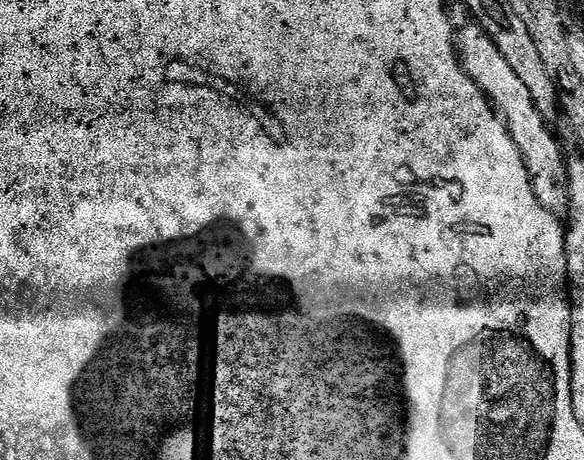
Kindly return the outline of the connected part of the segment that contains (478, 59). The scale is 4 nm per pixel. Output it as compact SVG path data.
M469 23L455 30L454 44L456 56L464 73L470 75L472 82L488 96L492 108L496 110L503 121L508 134L514 139L518 151L524 160L524 166L528 172L528 178L532 184L534 195L546 211L557 215L568 212L568 166L566 156L560 151L560 145L556 137L551 133L549 122L544 121L538 113L534 100L530 97L530 90L518 79L506 59L502 57L498 47L485 36L483 30L475 23Z

